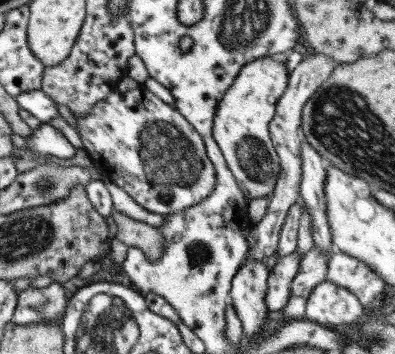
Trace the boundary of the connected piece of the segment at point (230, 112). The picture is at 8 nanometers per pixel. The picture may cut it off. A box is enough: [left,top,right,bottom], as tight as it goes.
[212,51,290,201]

